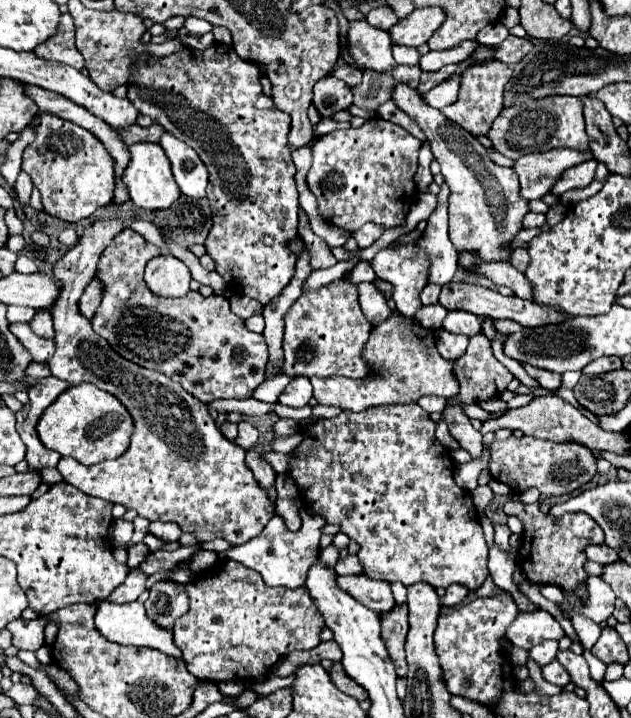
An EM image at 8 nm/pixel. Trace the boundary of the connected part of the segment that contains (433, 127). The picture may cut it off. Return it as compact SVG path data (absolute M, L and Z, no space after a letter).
M396 84L392 100L418 122L432 146L434 158L442 166L442 176L450 188L450 238L456 250L476 252L480 260L508 260L510 250L504 246L522 230L522 218L528 212L528 202L520 198L516 172L512 168L496 166L470 132L448 120L440 110L428 106L420 92L412 90L408 84Z

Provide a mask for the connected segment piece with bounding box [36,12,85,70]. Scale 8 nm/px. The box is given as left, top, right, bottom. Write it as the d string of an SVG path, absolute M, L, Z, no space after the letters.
M62 12L56 36L52 36L48 42L40 44L36 48L36 54L40 58L56 60L62 62L62 64L68 64L72 68L82 70L85 60L82 58L82 54L78 52L78 48L76 48L76 38L74 36L76 36L76 28L74 28L72 16L68 12Z

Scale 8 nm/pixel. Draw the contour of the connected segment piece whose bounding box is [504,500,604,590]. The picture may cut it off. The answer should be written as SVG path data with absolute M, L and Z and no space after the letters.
M508 500L504 506L506 514L514 514L524 522L524 534L522 534L522 546L516 556L516 562L524 570L526 578L534 584L554 584L562 590L572 590L572 586L580 586L584 578L588 576L584 572L584 546L588 544L600 544L604 542L604 532L596 524L596 520L582 512L564 514L558 524L552 522L550 514L542 514L538 504L522 504Z

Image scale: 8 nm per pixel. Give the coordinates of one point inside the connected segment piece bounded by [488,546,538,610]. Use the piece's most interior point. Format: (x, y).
(501, 566)

